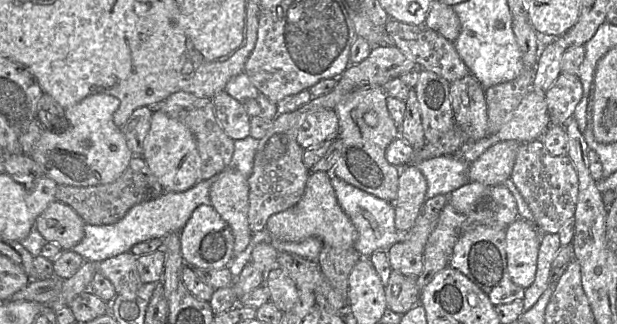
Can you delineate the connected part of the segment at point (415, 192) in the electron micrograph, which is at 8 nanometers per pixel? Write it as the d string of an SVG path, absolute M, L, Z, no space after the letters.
M417 164L401 168L399 185L394 201L395 227L404 234L415 224L426 201L427 181Z

